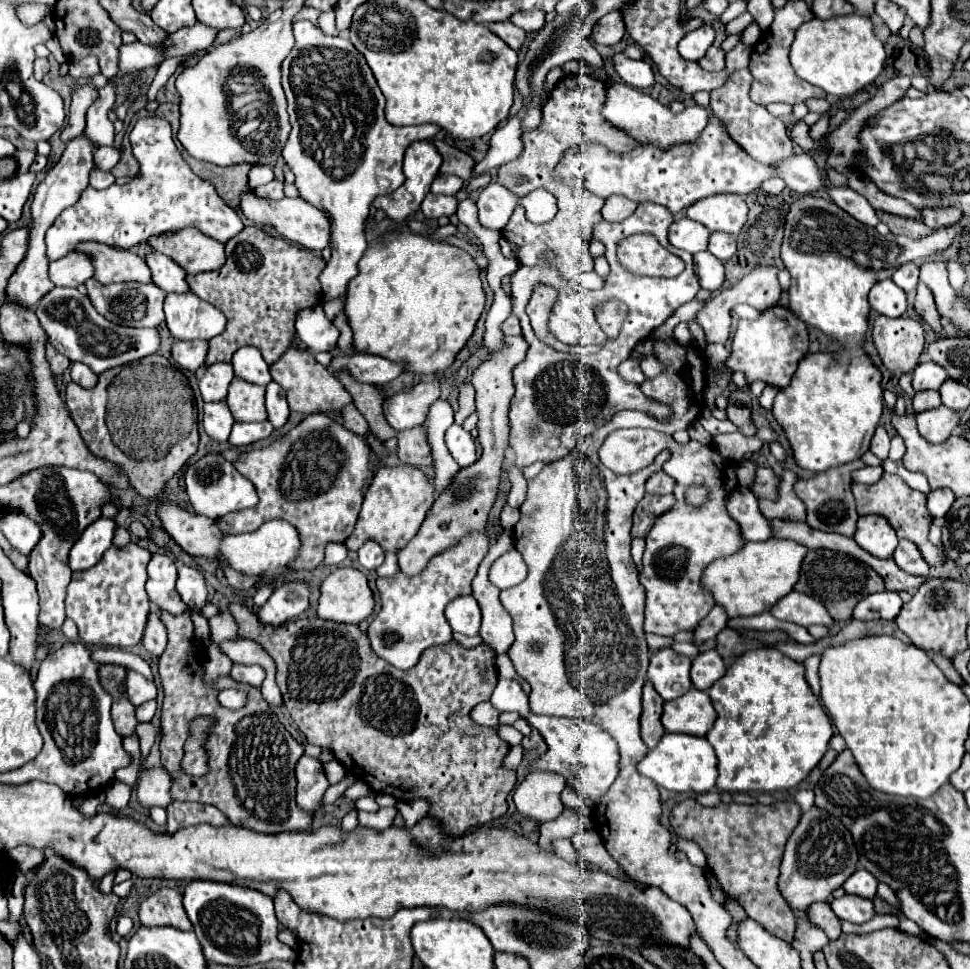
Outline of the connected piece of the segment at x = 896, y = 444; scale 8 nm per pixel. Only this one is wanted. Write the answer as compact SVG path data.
M896 435L896 437L892 439L892 447L890 447L890 455L888 455L888 459L892 459L892 461L900 461L900 459L904 457L904 453L906 453L904 441L900 439L900 435Z

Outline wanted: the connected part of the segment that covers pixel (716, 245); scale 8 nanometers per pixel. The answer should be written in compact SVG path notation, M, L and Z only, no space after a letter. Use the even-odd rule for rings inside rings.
M712 233L708 241L708 251L720 261L728 261L736 253L736 237L728 233Z

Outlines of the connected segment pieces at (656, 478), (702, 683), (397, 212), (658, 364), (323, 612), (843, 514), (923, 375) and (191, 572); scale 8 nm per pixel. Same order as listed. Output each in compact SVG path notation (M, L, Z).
M662 471L652 473L646 481L646 491L654 493L654 495L670 495L672 489L674 489L674 479Z
M702 651L694 657L692 669L690 669L690 679L696 689L710 689L722 675L726 673L726 663L724 659L714 651Z
M416 141L412 143L406 153L404 153L404 165L402 165L402 171L404 171L404 177L406 181L402 183L402 187L398 187L396 191L388 193L388 195L382 195L382 197L376 197L374 199L374 207L376 209L382 209L386 211L386 215L396 221L396 223L402 223L410 213L414 213L422 199L426 197L426 193L430 191L430 185L432 185L432 179L438 175L440 171L440 165L442 165L442 157L440 153L436 151L436 147L428 141Z
M644 357L640 365L642 365L642 371L646 377L656 377L664 371L664 363L658 357Z
M338 567L320 587L318 617L336 623L354 623L368 619L374 609L374 595L366 575L352 567Z
M856 459L852 463L846 463L844 467L834 467L832 471L826 471L826 475L816 475L812 479L798 481L794 485L796 495L806 505L806 513L808 513L806 523L810 527L820 529L820 531L834 531L834 533L840 533L840 535L846 535L846 537L854 535L858 513L856 513L856 507L854 507L854 497L852 497L850 485L852 485L852 471L862 469L862 467L866 467L864 461Z
M934 361L928 363L918 363L914 369L914 379L912 379L912 387L916 391L926 391L926 389L938 389L944 381L946 381L948 373L944 371L944 367L940 367Z
M182 567L182 569L178 569L176 589L178 589L182 601L190 609L202 611L202 607L208 603L208 589L206 589L204 577L194 567Z

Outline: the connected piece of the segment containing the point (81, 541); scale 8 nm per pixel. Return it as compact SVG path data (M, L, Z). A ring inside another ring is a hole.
M106 517L96 519L96 523L90 523L70 549L70 571L86 571L94 567L100 561L100 555L104 555L104 551L112 547L114 529L116 523Z

